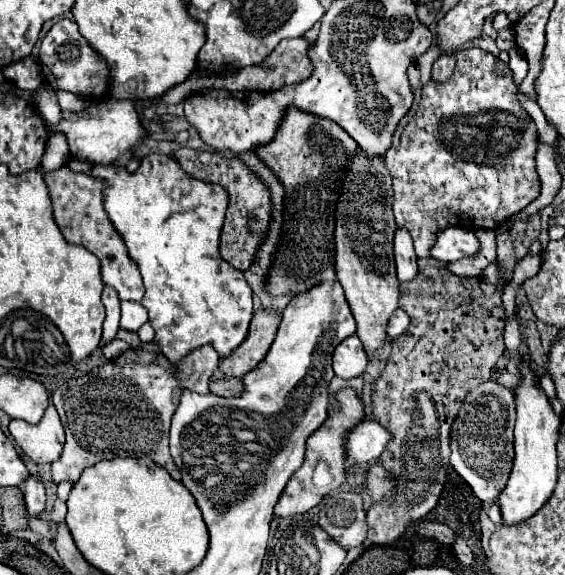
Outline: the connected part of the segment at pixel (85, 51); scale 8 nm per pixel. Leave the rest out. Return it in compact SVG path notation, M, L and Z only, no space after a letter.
M59 19L39 47L39 63L43 69L43 79L55 91L67 91L89 99L101 99L109 89L109 69L103 59L89 47L89 43L81 37L77 23L71 19Z

